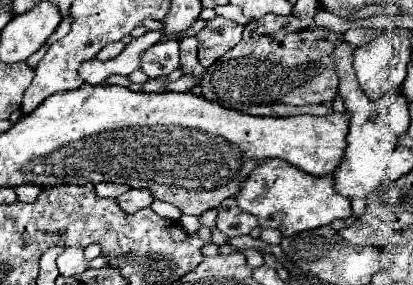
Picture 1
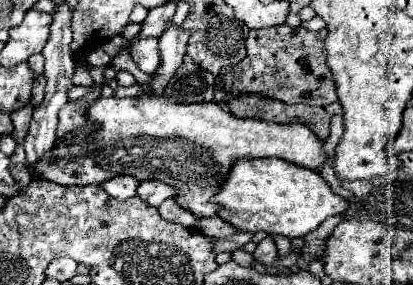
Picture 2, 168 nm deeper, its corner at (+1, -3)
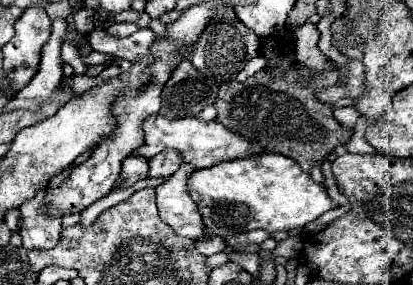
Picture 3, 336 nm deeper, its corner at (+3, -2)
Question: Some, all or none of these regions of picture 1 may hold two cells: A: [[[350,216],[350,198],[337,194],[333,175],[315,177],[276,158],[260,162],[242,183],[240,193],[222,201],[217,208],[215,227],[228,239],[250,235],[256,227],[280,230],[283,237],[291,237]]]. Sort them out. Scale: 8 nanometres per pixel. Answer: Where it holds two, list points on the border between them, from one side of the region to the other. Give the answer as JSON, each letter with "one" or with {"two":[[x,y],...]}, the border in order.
{"A":{"two":[[235,197],[237,205],[250,213],[257,220],[259,226]]}}

